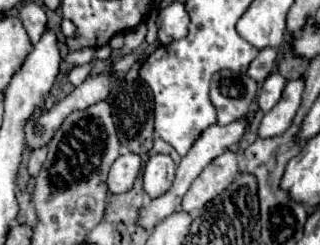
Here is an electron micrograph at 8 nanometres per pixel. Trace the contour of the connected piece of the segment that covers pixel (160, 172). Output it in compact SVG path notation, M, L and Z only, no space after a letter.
M153 155L143 169L143 189L155 199L171 189L175 177L175 163L169 155Z

